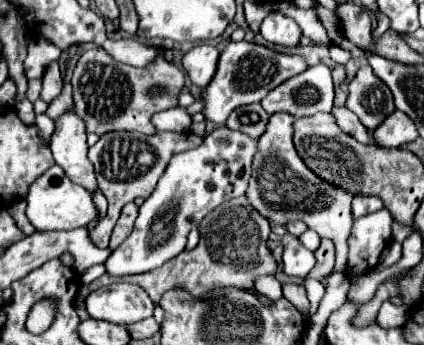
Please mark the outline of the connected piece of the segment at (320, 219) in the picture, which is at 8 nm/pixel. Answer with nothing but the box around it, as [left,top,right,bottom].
[245,113,353,273]

